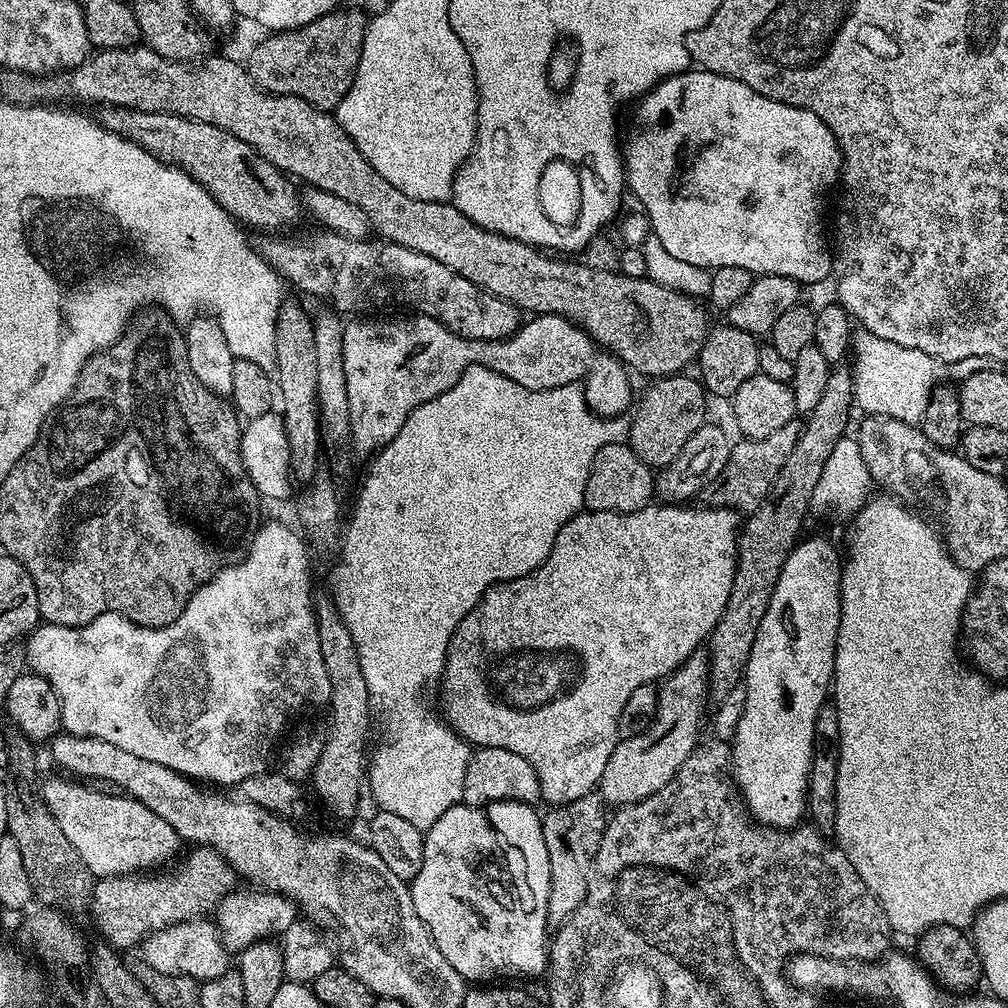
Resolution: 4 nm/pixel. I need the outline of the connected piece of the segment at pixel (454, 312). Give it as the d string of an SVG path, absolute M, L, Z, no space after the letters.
M319 230L313 236L291 240L288 234L276 234L262 247L262 255L289 285L301 288L308 296L332 300L337 313L372 314L375 308L396 303L400 310L429 316L464 340L507 340L520 329L521 309L502 298L484 292L474 282L454 274L450 266L426 258L406 246L391 242L372 244Z

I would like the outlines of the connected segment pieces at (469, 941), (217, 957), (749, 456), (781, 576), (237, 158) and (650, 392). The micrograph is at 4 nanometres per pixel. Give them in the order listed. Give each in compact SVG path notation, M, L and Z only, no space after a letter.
M499 800L493 804L477 806L463 802L450 806L434 826L424 832L424 853L422 854L422 870L412 881L412 901L414 910L418 910L418 918L430 930L438 950L442 950L442 958L458 970L458 974L466 982L496 982L499 976L540 976L545 975L550 951L550 925L548 923L548 903L550 902L550 858L546 854L546 842L542 838L542 816L530 804L517 800Z
M201 918L178 922L166 930L156 930L151 934L153 936L145 935L142 940L142 945L144 944L143 963L149 968L170 977L189 976L197 982L218 978L222 973L229 971L229 949L224 947L220 929L211 919Z
M793 422L782 426L782 430L774 430L774 434L766 434L766 438L737 439L730 450L730 458L726 458L726 466L722 466L721 476L703 493L703 503L717 508L731 508L740 514L755 512L756 507L768 497L768 492L778 478L786 458L794 450L801 431L801 425Z
M820 536L804 538L797 543L778 574L774 594L770 594L766 614L762 614L758 634L752 643L748 665L744 667L742 707L736 733L730 741L730 764L743 807L756 823L767 824L769 828L794 828L806 816L816 719L818 710L822 710L829 699L836 661L841 560L841 553L840 556L836 553L835 546Z
M104 106L99 112L99 123L106 130L142 146L167 164L177 165L190 173L241 225L250 224L268 232L264 234L276 234L288 230L302 213L302 196L299 191L296 193L297 185L261 152L254 151L246 142L242 142L242 138L234 138L234 134L218 126L137 108Z
M677 374L653 379L644 392L644 397L635 405L630 416L627 443L642 458L642 462L653 470L665 468L701 431L704 415L708 412L706 389L695 375Z

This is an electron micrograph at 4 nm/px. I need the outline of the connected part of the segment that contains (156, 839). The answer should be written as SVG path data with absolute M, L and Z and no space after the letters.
M52 776L45 784L43 781L42 795L45 806L50 810L50 814L54 814L59 828L62 829L62 834L66 834L70 846L74 846L74 850L78 850L78 858L82 858L82 862L86 862L93 877L113 876L113 878L119 878L133 874L144 874L147 873L144 872L147 868L157 867L156 869L159 869L164 866L159 866L159 864L166 863L176 851L178 851L177 853L181 851L182 841L174 830L174 826L170 826L170 822L158 818L158 814L154 814L154 810L142 806L142 802L138 802L133 796L102 794L93 790L87 783L74 783L78 784L71 784L70 781L63 780L60 776Z

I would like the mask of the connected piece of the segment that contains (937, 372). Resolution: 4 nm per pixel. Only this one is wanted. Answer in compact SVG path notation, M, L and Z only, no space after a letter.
M863 330L855 333L850 349L851 360L850 368L854 373L855 381L852 398L855 407L857 409L860 407L868 416L904 421L915 425L921 423L932 392L945 379L943 376L947 372L953 372L957 378L963 378L974 371L974 364L971 360L960 360L949 368L943 360L934 358L930 354L922 354L922 350L910 350L910 346L898 346L898 342L886 342L886 338L878 338L878 334L870 334Z

